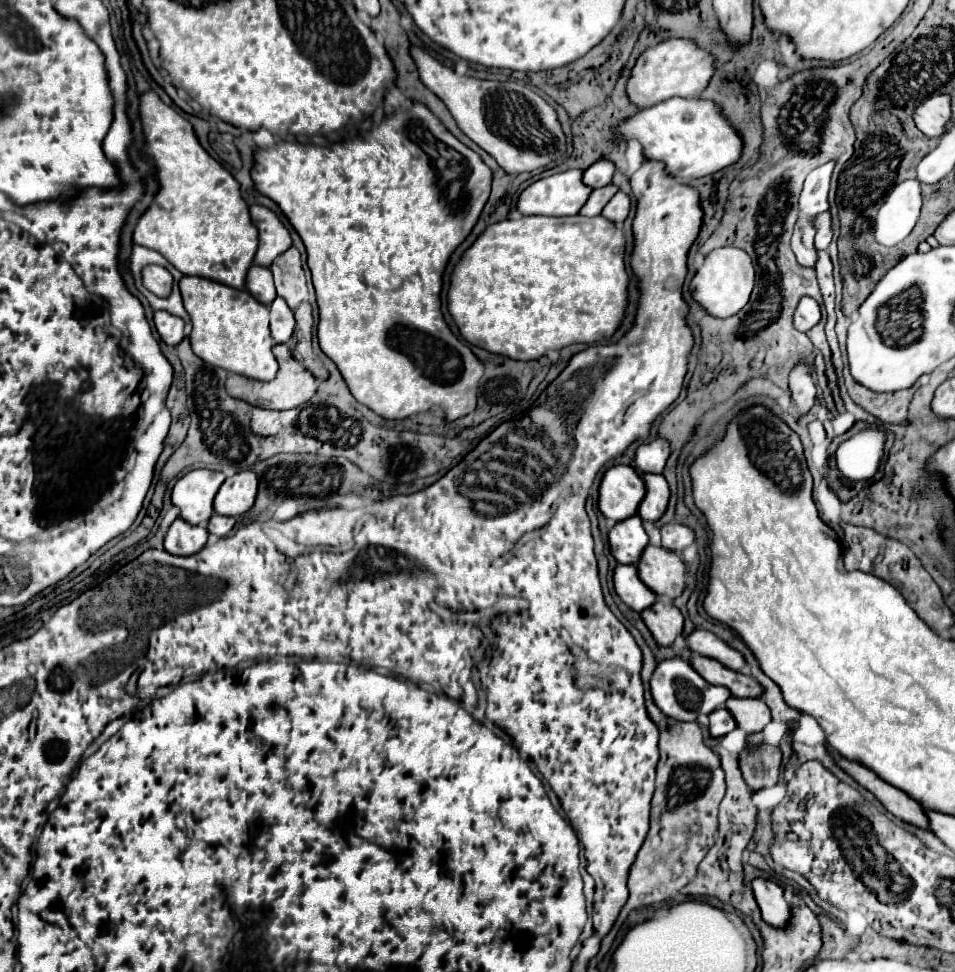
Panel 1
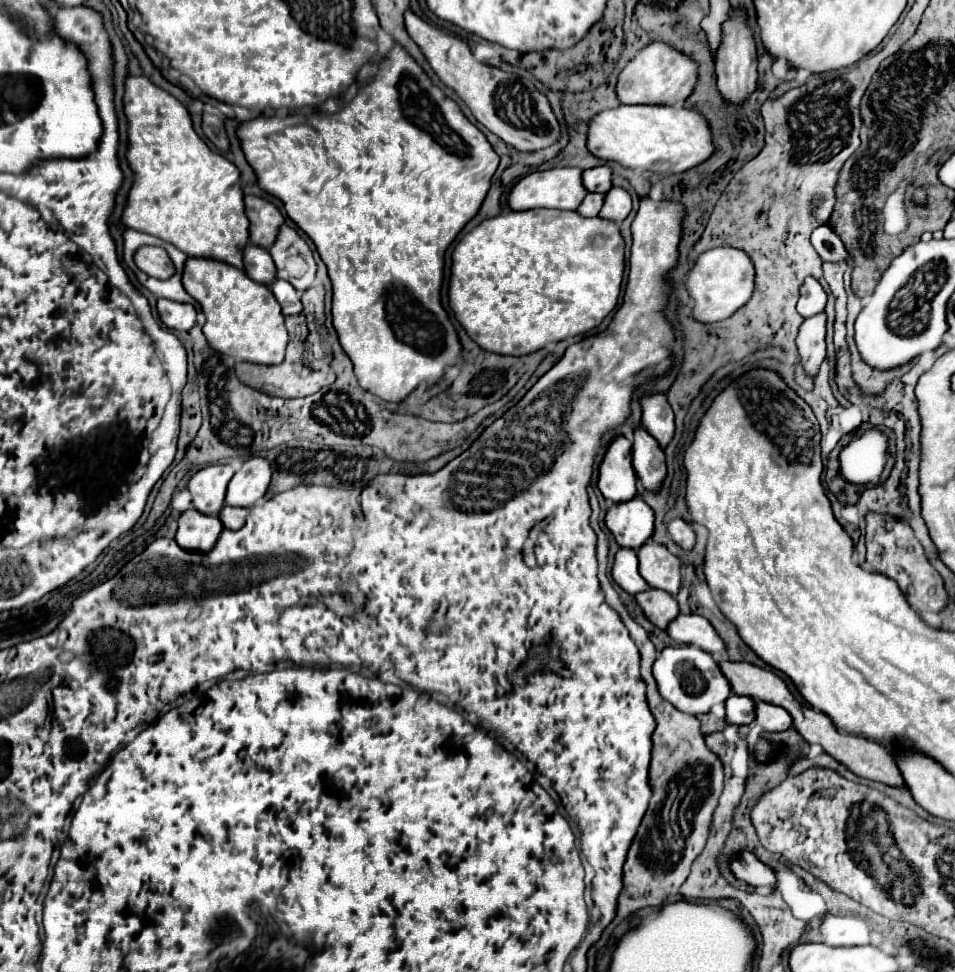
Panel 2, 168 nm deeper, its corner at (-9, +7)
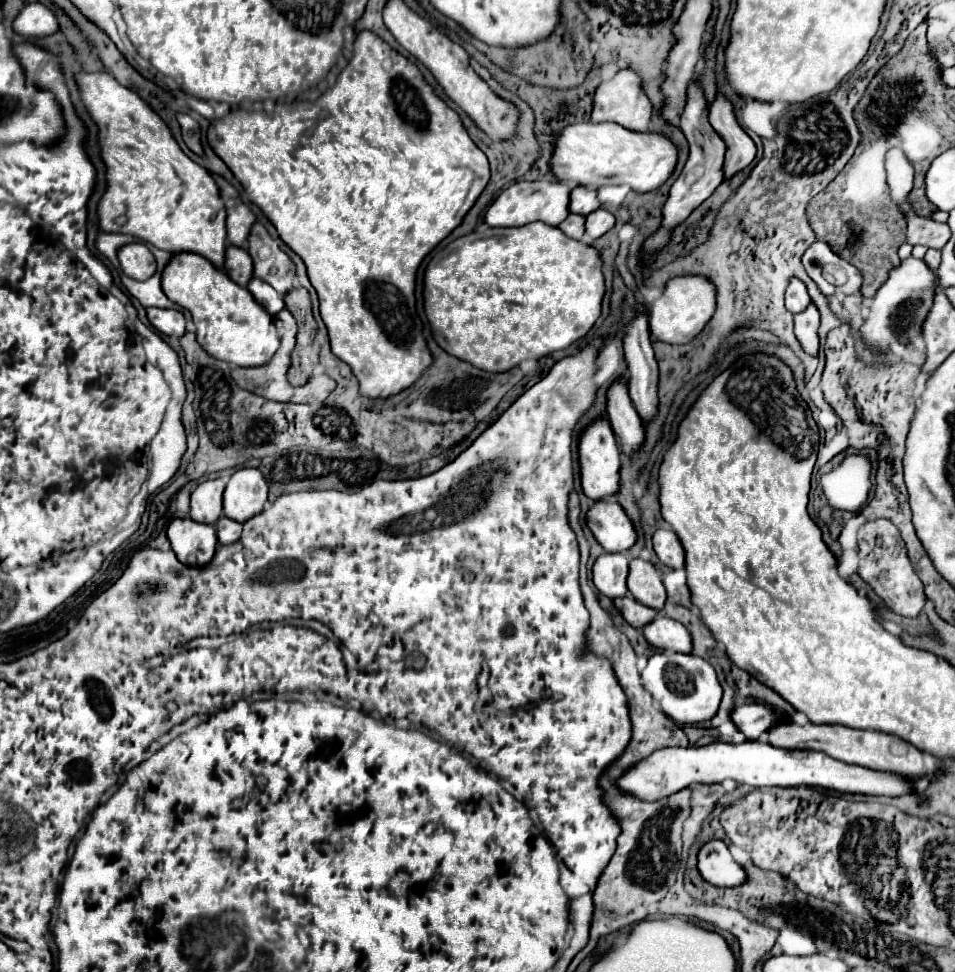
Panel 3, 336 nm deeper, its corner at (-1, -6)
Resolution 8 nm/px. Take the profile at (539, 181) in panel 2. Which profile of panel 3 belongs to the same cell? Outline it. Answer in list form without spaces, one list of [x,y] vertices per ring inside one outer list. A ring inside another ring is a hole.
[[[538,180],[538,182],[516,182],[506,188],[488,208],[484,222],[488,226],[524,226],[530,222],[544,222],[558,226],[568,214],[570,188],[558,180]]]

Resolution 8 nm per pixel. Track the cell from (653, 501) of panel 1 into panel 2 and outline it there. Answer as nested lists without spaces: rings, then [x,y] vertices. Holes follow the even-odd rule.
[[[642,425],[634,429],[632,465],[642,481],[642,487],[648,491],[658,491],[660,483],[666,477],[664,451],[660,451],[660,445],[654,441],[652,435],[648,435]]]

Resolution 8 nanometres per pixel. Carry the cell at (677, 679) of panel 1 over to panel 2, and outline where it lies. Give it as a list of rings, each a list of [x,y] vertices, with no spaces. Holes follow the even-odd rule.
[[[694,645],[662,649],[658,659],[654,661],[652,673],[654,673],[654,679],[658,683],[660,695],[666,701],[670,701],[676,709],[690,713],[690,715],[708,713],[712,709],[712,705],[724,703],[730,695],[730,683],[722,675],[718,663],[712,659],[710,653],[706,653]]]

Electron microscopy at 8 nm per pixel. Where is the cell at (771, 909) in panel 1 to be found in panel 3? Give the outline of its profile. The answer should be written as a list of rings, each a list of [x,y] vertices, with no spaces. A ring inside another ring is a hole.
[[[712,840],[700,848],[698,870],[706,878],[706,882],[720,888],[742,886],[748,880],[744,868],[734,862],[728,846],[720,840]]]

